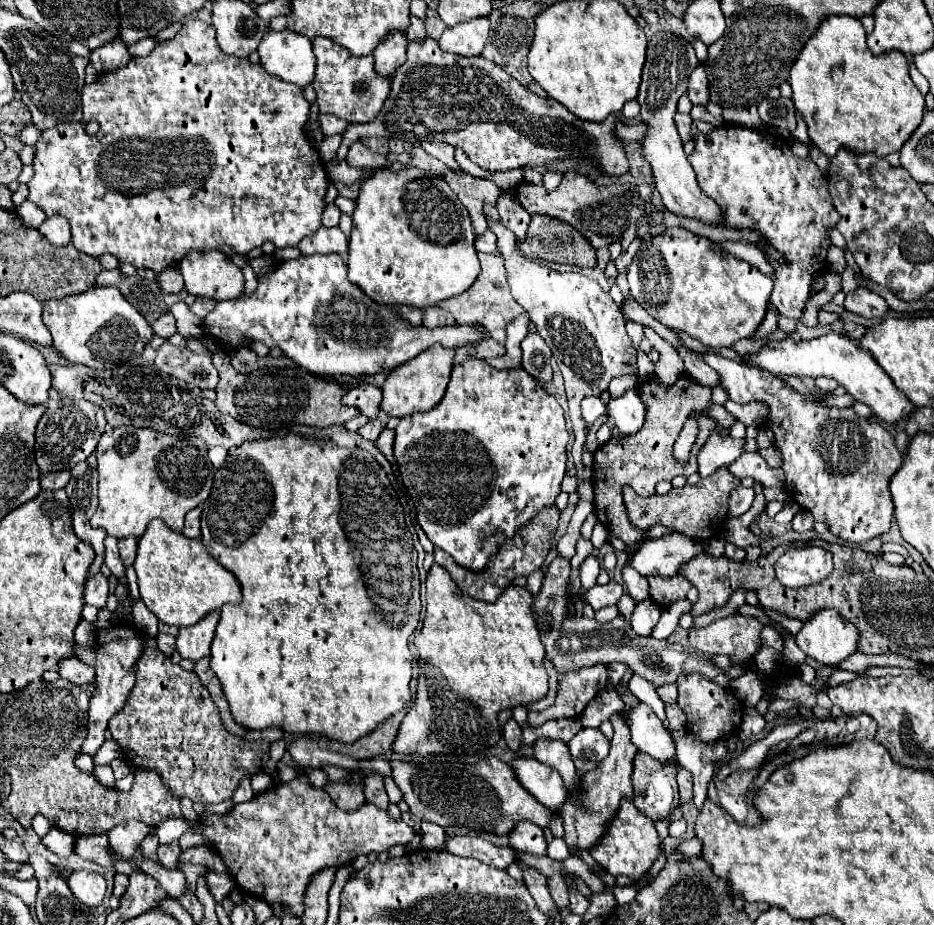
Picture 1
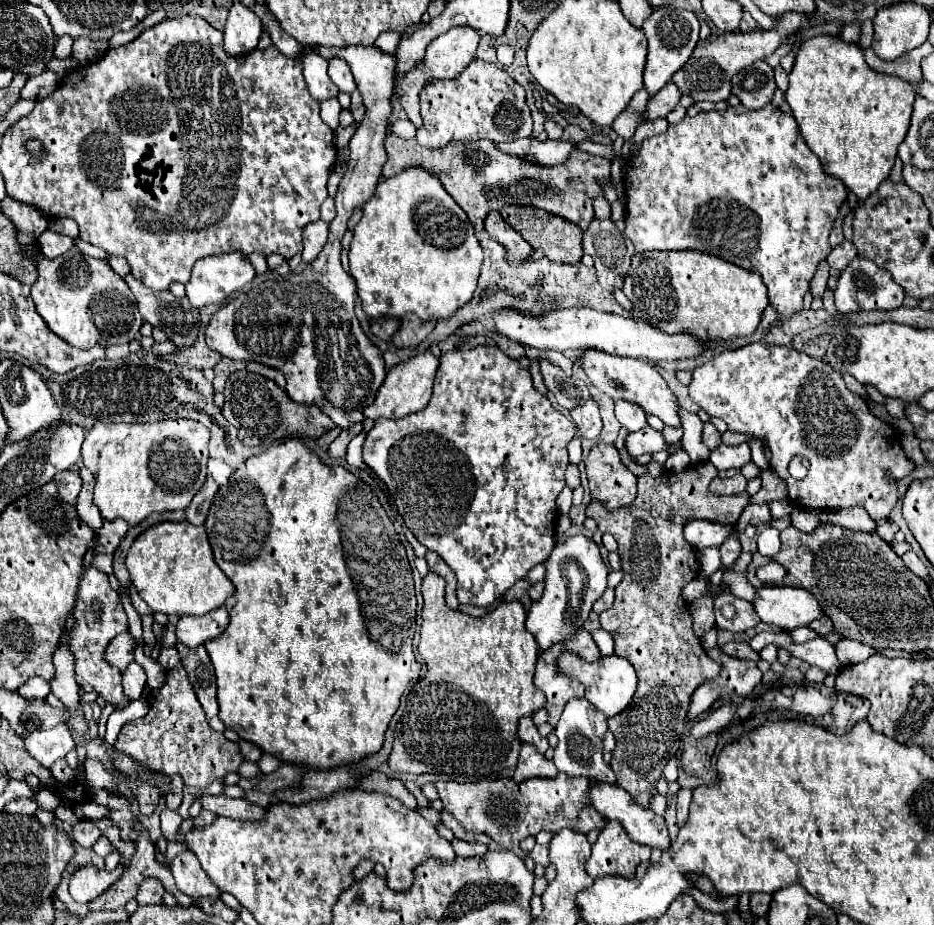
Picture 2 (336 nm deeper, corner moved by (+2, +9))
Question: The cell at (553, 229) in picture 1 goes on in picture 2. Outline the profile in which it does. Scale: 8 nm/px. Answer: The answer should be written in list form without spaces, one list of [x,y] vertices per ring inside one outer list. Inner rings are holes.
[[[505,206],[499,210],[501,216],[505,218],[505,222],[523,236],[525,242],[531,244],[533,250],[541,250],[549,260],[555,262],[567,262],[567,264],[579,264],[581,256],[583,256],[583,232],[577,230],[577,226],[573,226],[571,222],[565,222],[565,218],[549,214],[545,210],[537,210],[533,206]]]

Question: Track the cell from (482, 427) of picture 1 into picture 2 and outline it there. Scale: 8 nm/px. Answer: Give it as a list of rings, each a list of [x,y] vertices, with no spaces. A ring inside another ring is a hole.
[[[477,346],[473,350],[453,350],[453,352],[443,354],[439,360],[441,360],[441,364],[439,364],[439,372],[435,378],[435,390],[433,390],[429,404],[423,410],[413,412],[401,420],[389,420],[389,418],[375,420],[375,426],[369,430],[367,440],[363,444],[363,456],[365,456],[363,460],[387,484],[387,488],[397,504],[397,510],[403,516],[407,528],[413,532],[413,536],[423,546],[427,546],[427,550],[437,552],[451,566],[451,570],[457,576],[459,602],[491,608],[497,602],[497,598],[503,596],[519,578],[525,578],[527,572],[535,564],[545,562],[555,546],[555,540],[553,540],[553,526],[555,526],[555,516],[557,516],[555,498],[565,486],[565,470],[569,466],[567,444],[575,436],[575,424],[563,412],[553,408],[553,404],[549,402],[547,396],[543,396],[541,392],[535,390],[531,372],[521,368],[517,360],[503,354],[497,346]]]

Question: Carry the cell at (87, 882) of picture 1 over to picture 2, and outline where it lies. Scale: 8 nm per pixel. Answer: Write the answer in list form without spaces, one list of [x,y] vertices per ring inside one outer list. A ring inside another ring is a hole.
[[[122,862],[115,870],[99,870],[93,864],[87,866],[79,866],[73,874],[71,874],[71,884],[69,884],[69,892],[73,896],[75,902],[91,902],[95,900],[99,894],[103,894],[117,878],[120,878],[124,872]]]

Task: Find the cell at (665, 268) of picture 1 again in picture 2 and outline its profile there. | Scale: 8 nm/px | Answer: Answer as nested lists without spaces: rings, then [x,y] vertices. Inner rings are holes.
[[[681,250],[681,252],[641,252],[633,256],[629,274],[625,276],[625,296],[633,304],[633,316],[641,318],[667,334],[675,334],[681,330],[689,330],[693,336],[701,336],[701,340],[735,340],[739,336],[753,334],[753,328],[759,324],[763,310],[769,304],[767,286],[761,282],[759,274],[747,272],[731,262],[725,262],[717,256],[709,256],[705,252]]]

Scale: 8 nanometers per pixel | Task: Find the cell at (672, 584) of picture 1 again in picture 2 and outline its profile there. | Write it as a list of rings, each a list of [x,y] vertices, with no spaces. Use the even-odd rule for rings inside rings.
[[[699,462],[691,464],[681,474],[669,474],[657,482],[657,478],[651,478],[651,474],[643,474],[637,478],[637,498],[629,508],[619,508],[615,512],[607,512],[601,502],[589,502],[587,516],[597,522],[597,528],[601,532],[613,534],[613,538],[619,544],[621,564],[625,570],[623,582],[615,588],[615,602],[609,610],[599,614],[601,626],[613,636],[615,640],[615,654],[625,658],[633,664],[637,676],[639,676],[639,688],[633,698],[633,706],[625,710],[625,714],[619,714],[617,718],[609,720],[609,730],[613,732],[617,746],[613,750],[611,768],[617,776],[617,784],[623,786],[633,800],[641,808],[649,808],[653,796],[657,794],[655,784],[663,776],[665,764],[677,754],[681,746],[681,734],[685,728],[689,698],[695,692],[697,686],[703,682],[709,682],[719,676],[721,664],[713,662],[701,642],[693,636],[691,630],[691,614],[687,610],[685,600],[681,600],[681,590],[687,582],[691,582],[697,576],[697,552],[685,542],[683,538],[683,524],[693,518],[703,520],[731,520],[737,522],[745,506],[749,504],[749,496],[715,496],[709,492],[709,482],[717,476],[717,468],[711,462]]]

